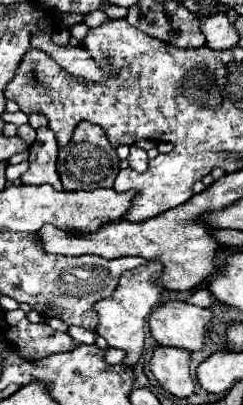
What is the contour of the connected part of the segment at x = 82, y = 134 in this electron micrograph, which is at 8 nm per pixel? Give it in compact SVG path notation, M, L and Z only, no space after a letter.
M80 122L68 146L58 150L58 174L66 190L72 188L112 188L118 174L118 154L110 146L104 130L92 122Z

